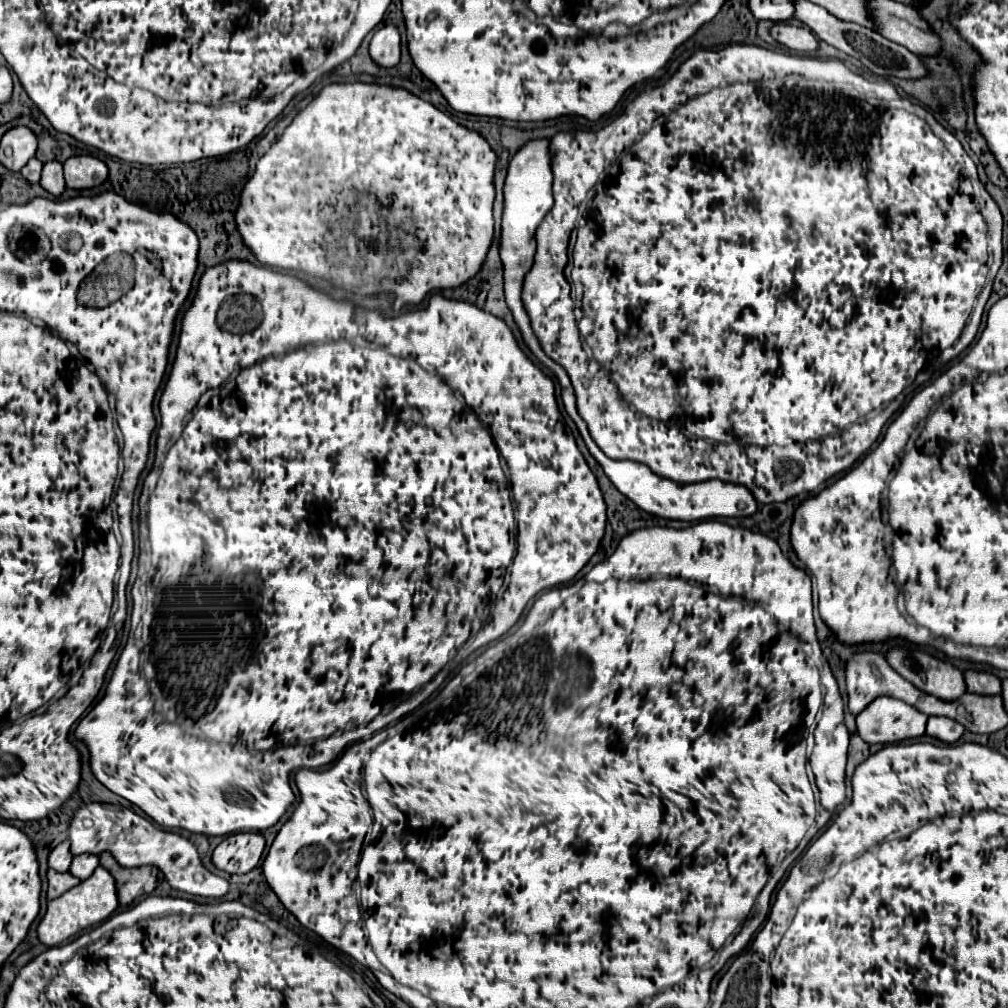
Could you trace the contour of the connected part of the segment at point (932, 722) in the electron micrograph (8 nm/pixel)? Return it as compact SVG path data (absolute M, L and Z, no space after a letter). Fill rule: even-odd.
M930 717L928 719L928 727L926 727L926 733L930 737L936 737L940 739L942 743L956 743L962 735L964 735L964 729L960 723L948 719L948 717Z

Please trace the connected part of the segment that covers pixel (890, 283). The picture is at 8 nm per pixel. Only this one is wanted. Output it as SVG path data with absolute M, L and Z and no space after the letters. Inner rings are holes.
M730 44L718 51L701 48L696 50L696 53L686 63L680 65L680 69L674 73L672 79L668 79L666 83L662 83L650 91L640 93L616 121L602 127L600 131L560 131L560 133L556 133L550 139L550 153L552 153L552 173L554 173L554 207L548 211L548 215L544 217L544 221L536 229L536 243L538 243L536 261L534 261L532 269L526 273L524 289L522 289L522 301L524 301L524 307L530 315L530 319L532 319L532 329L536 333L536 337L540 339L540 345L546 351L546 355L552 357L556 363L560 363L568 371L572 385L574 385L574 391L576 391L576 399L578 399L578 413L588 423L590 435L596 441L596 445L612 459L632 459L632 461L644 463L656 475L668 477L676 483L696 483L696 481L720 479L720 481L746 485L758 503L776 503L776 501L786 501L786 499L802 495L802 493L812 493L822 483L826 483L830 477L852 467L860 459L860 455L866 453L870 449L870 445L878 439L884 423L898 411L898 409L886 409L886 405L892 403L896 397L902 401L904 399L908 401L924 381L928 381L938 369L942 369L948 361L952 361L960 351L964 351L972 343L972 339L978 331L978 325L980 325L978 317L982 317L982 311L984 311L992 293L994 277L1002 265L1004 253L1002 213L998 204L984 189L984 185L978 181L977 167L960 141L938 123L927 108L925 109L921 104L902 97L894 85L886 80L870 82L869 79L864 79L862 75L852 73L838 59L816 59L816 57L788 55L788 53L770 51L768 48L749 44ZM578 211L582 211L580 225L578 225L578 239L574 241L574 247L570 249L568 241L570 241L570 233L576 233L574 223L576 223ZM570 255L574 259L572 271L570 271L572 283L568 283L566 275L564 275L564 267L570 261Z

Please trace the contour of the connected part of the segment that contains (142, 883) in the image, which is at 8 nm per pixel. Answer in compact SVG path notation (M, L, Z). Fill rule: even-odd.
M110 853L100 855L100 865L110 871L110 875L116 881L118 889L118 901L120 905L132 905L138 897L150 895L156 885L158 885L158 869L156 867L136 867L136 869L126 869L116 863L116 859Z

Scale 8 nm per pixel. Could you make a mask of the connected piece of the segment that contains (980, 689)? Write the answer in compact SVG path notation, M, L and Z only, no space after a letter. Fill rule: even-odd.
M966 671L966 685L970 693L978 695L1000 695L1002 693L1002 681L986 671Z

